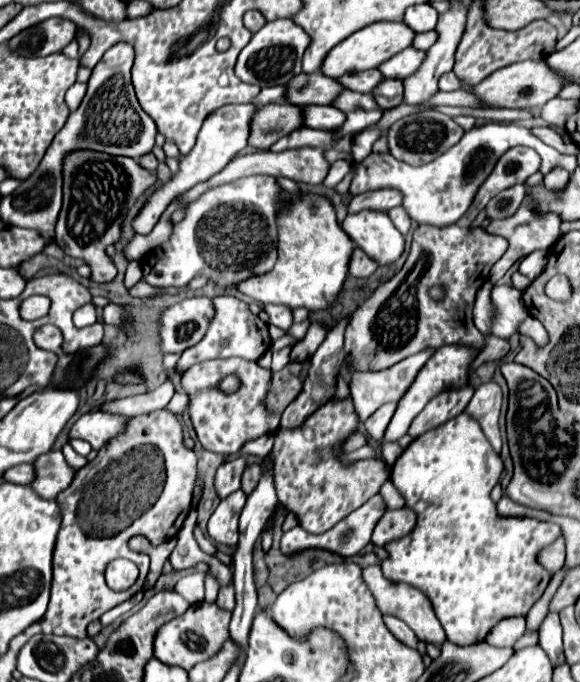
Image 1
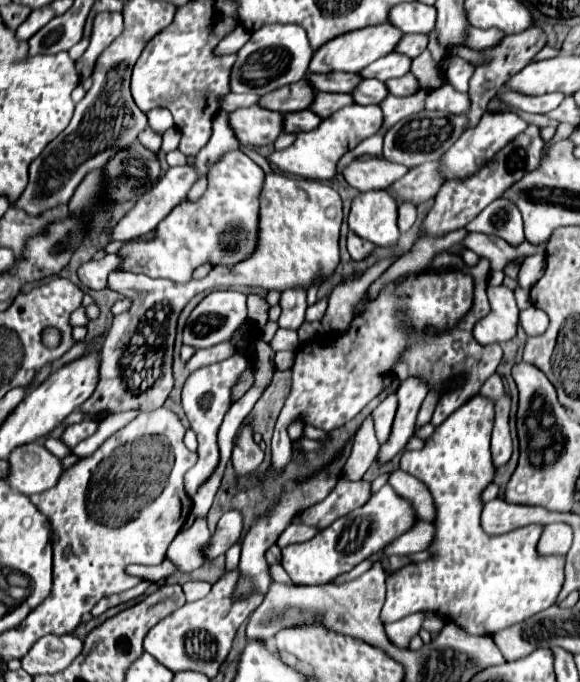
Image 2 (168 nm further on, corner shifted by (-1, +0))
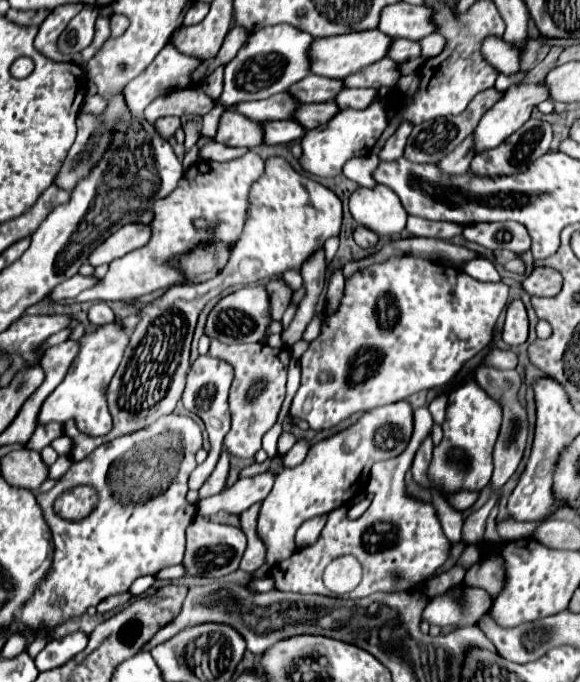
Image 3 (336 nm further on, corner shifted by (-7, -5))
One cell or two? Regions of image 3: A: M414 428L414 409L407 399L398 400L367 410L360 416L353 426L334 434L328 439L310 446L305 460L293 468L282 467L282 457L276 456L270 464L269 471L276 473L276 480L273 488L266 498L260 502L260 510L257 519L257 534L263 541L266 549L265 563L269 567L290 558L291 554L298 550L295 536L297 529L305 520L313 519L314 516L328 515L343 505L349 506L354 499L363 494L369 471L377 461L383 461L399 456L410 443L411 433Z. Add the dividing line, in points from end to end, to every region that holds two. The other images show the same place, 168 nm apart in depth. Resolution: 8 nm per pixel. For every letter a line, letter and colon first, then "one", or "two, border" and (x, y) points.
A: one

